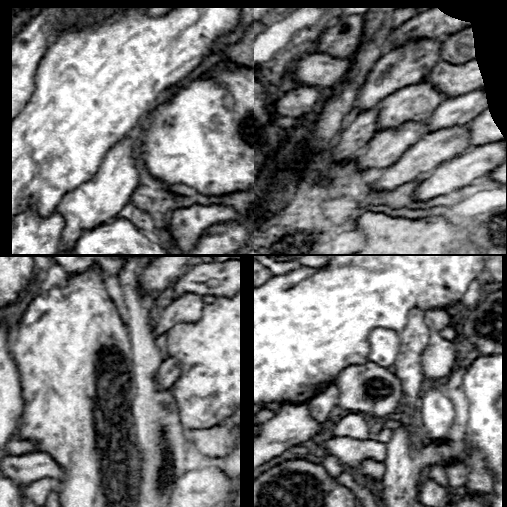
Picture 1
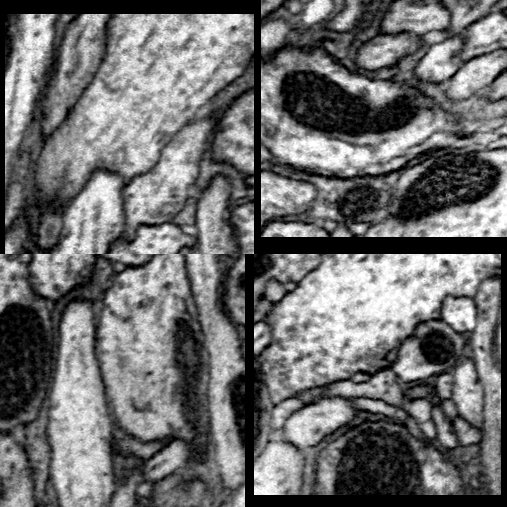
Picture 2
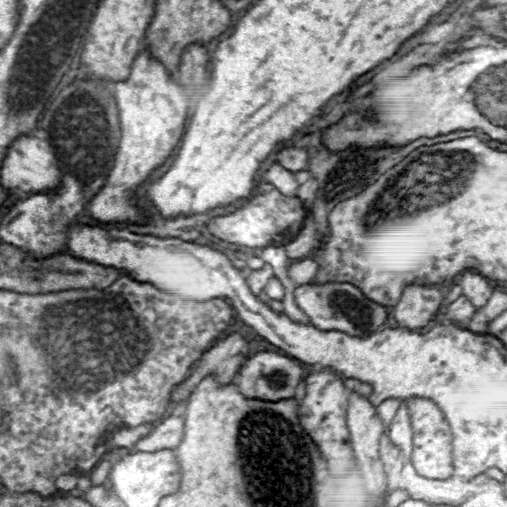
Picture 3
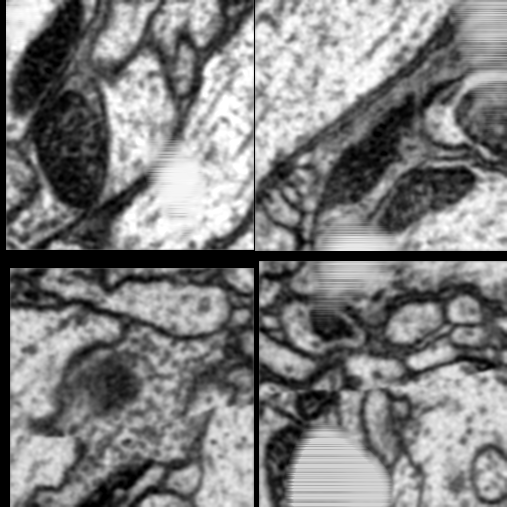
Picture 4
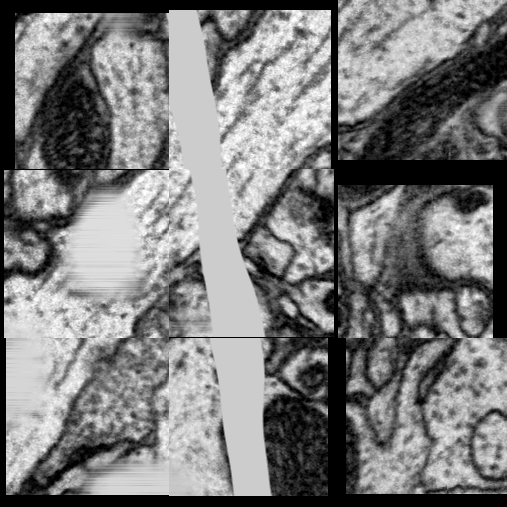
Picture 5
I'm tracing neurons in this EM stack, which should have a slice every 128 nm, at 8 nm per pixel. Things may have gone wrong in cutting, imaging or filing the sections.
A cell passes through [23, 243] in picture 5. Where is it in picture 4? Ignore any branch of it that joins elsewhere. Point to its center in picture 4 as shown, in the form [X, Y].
[183, 311]

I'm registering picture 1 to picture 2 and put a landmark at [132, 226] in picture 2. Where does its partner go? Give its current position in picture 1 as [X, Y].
[77, 218]

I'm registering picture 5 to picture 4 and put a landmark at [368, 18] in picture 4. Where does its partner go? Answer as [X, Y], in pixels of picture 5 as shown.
[400, 6]

